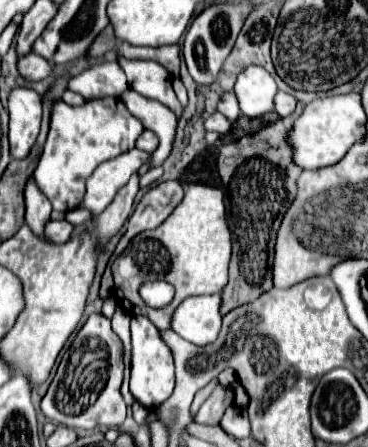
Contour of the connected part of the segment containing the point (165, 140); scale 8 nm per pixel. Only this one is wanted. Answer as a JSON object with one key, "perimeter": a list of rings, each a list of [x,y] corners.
{"perimeter":[[[131,88],[122,94],[121,99],[129,112],[143,122],[145,129],[153,130],[159,136],[159,148],[153,152],[149,168],[161,166],[171,152],[171,144],[177,128],[175,114],[159,100],[145,98]]]}

